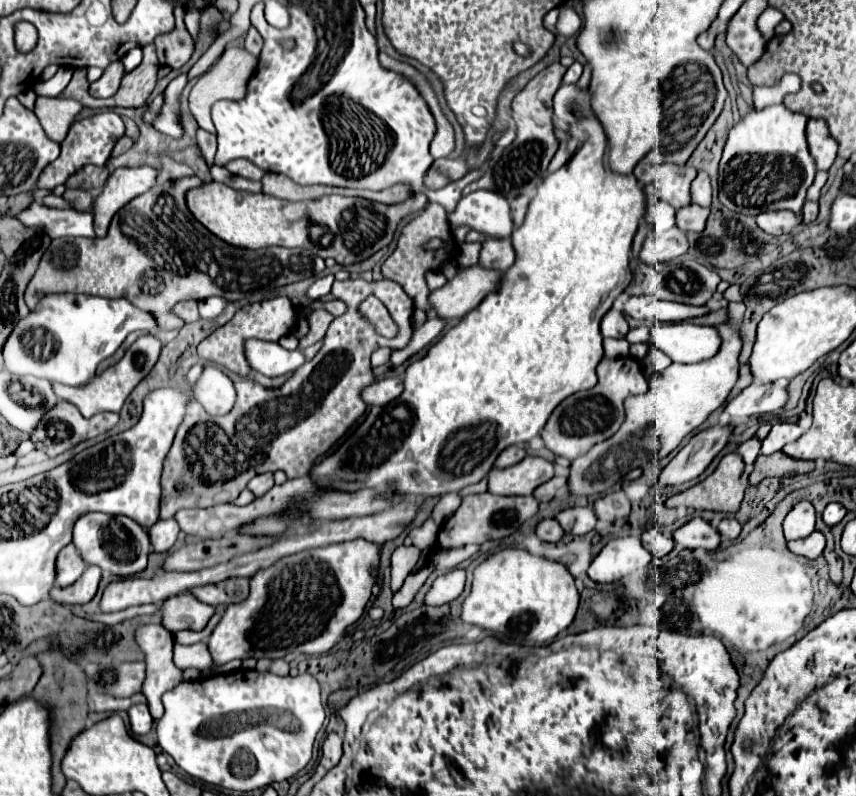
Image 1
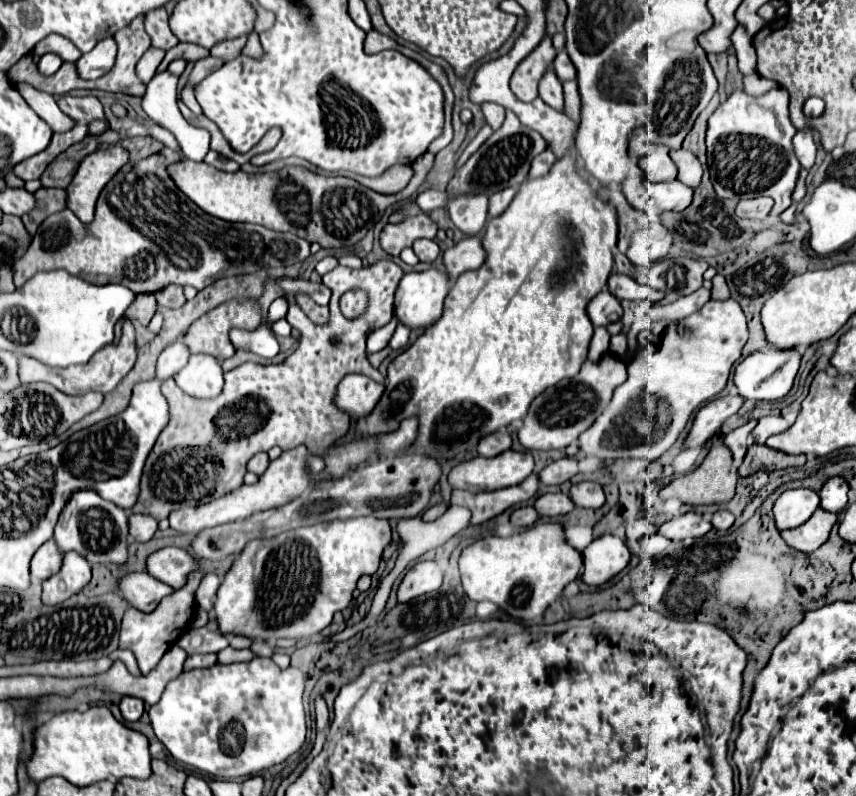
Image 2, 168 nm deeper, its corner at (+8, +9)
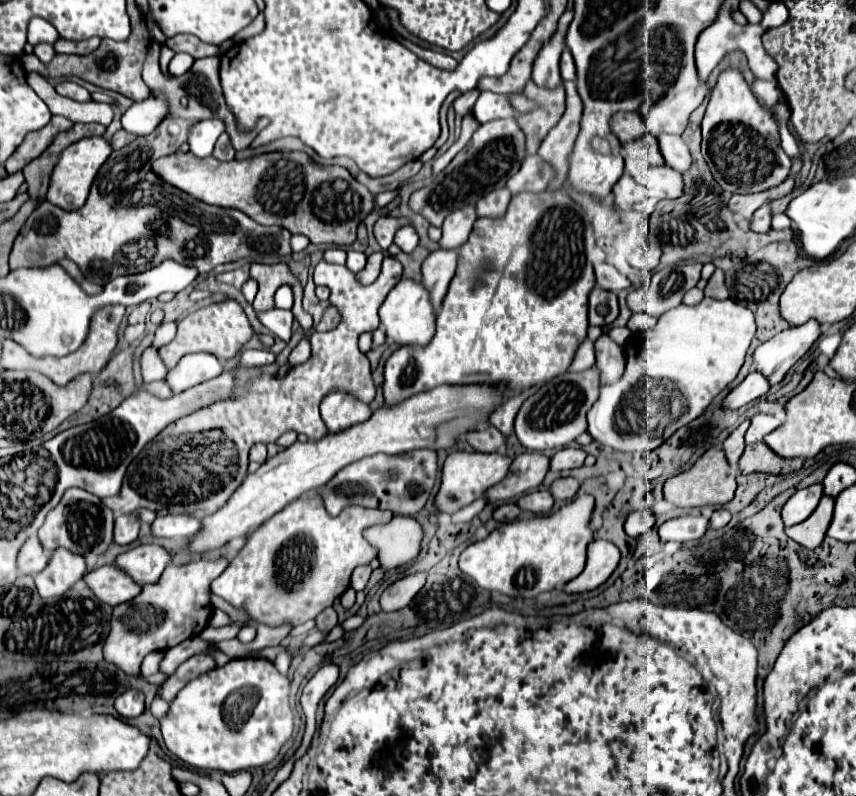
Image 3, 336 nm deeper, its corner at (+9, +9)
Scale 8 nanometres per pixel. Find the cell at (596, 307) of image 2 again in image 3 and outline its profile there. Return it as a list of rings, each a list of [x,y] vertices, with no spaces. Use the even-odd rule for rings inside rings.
[[[595,286],[589,294],[589,324],[591,326],[609,326],[619,316],[617,296],[609,290]]]

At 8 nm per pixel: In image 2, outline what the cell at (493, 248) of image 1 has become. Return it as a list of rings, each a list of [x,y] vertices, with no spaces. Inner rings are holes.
[[[478,236],[462,238],[458,244],[444,252],[442,262],[450,282],[456,282],[456,278],[466,270],[480,268],[484,262],[484,248],[480,244],[480,238]]]

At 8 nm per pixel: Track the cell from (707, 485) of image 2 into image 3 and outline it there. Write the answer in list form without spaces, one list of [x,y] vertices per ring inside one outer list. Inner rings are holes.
[[[711,446],[689,470],[669,478],[663,486],[665,500],[679,506],[679,508],[691,508],[691,506],[707,506],[707,504],[717,504],[723,506],[729,500],[733,500],[735,494],[735,472],[731,470],[723,450],[719,446]]]

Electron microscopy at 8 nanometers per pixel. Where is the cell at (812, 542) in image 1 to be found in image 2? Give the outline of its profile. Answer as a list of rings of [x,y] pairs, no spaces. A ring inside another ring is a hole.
[[[818,508],[810,520],[806,520],[802,526],[798,528],[790,528],[790,530],[784,530],[782,532],[782,538],[786,540],[788,546],[800,550],[800,552],[814,552],[816,548],[820,548],[828,536],[830,536],[830,530],[832,526],[838,522],[838,514],[834,512],[826,512],[822,508]]]

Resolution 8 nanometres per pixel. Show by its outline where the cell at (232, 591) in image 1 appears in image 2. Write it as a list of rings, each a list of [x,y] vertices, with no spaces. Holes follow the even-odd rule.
[[[160,548],[146,558],[146,572],[172,588],[182,588],[186,584],[186,576],[194,570],[196,564],[192,556],[182,548]]]

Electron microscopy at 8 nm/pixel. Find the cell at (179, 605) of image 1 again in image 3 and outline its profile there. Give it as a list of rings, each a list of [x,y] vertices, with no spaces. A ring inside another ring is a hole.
[[[101,566],[89,572],[83,580],[93,590],[93,594],[97,594],[97,598],[111,606],[131,602],[143,590],[143,586],[129,578],[129,574],[123,574],[119,566]]]

